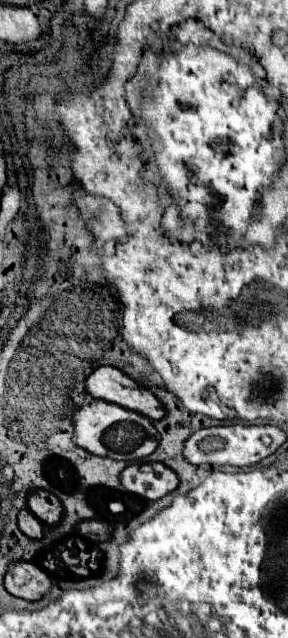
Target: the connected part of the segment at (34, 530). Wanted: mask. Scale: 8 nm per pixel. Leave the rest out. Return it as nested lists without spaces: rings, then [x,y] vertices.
[[[21,509],[21,511],[17,513],[17,525],[19,525],[19,529],[21,529],[27,537],[31,537],[31,539],[41,539],[41,535],[43,535],[43,525],[41,525],[41,521],[39,521],[29,509]]]

